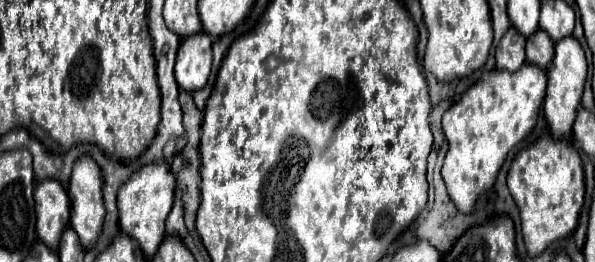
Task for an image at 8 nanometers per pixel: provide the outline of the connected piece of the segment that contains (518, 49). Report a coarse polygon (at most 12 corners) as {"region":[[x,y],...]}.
{"region":[[508,28],[496,48],[500,70],[514,72],[526,62],[526,38]]}

